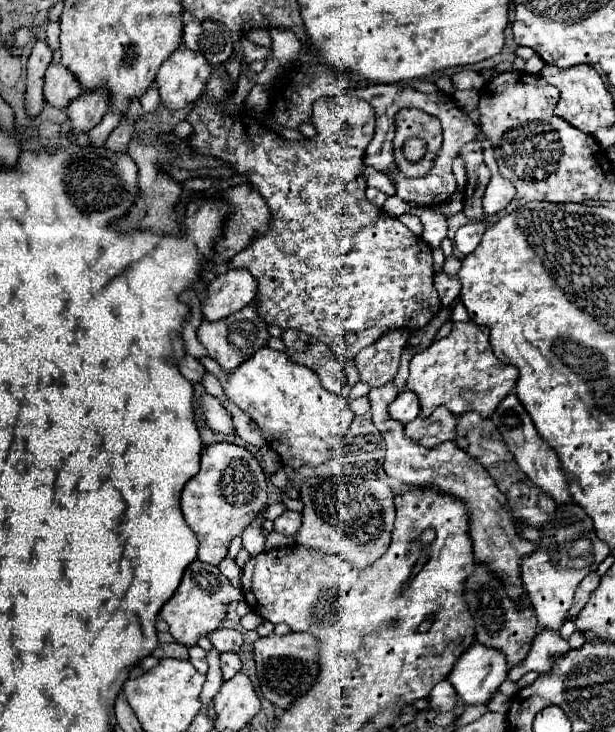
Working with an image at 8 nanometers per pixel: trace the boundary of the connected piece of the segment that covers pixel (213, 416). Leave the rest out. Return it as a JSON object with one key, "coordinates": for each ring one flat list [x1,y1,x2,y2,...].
{"coordinates":[[205,394,199,402,201,402,203,412,205,412,205,422,209,424,211,430,217,430,217,432,223,432,223,434,235,432,231,416,227,414,227,410,221,406,221,402,217,398]]}

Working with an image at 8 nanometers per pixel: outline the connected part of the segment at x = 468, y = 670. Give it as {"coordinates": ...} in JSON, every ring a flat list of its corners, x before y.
{"coordinates":[[473,642,457,660,457,664,453,666,451,674,447,676,447,680,451,682,451,686,455,688,459,700,465,706,475,706,475,704,487,704,491,700,491,696,497,692,497,688,507,680,507,658,503,658,501,650,483,646,479,642]]}

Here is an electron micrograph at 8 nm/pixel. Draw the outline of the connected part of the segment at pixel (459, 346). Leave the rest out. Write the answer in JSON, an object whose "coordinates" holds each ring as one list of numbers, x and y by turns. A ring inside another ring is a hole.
{"coordinates":[[469,320,455,322,447,338,431,344,427,350,417,352,411,358,407,388,419,396,423,418,441,404,447,406,453,414,475,410,483,418,489,418,497,404,515,388,515,378,515,366,503,364,491,352,489,330]]}

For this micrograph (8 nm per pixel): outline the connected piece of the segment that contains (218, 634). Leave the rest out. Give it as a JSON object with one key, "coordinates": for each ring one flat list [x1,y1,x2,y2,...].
{"coordinates":[[219,628,219,630,213,630,209,634,209,640,211,644,219,650,219,652,239,652,241,644,243,644,243,638,241,638,241,632,239,630,233,630,233,628]]}

